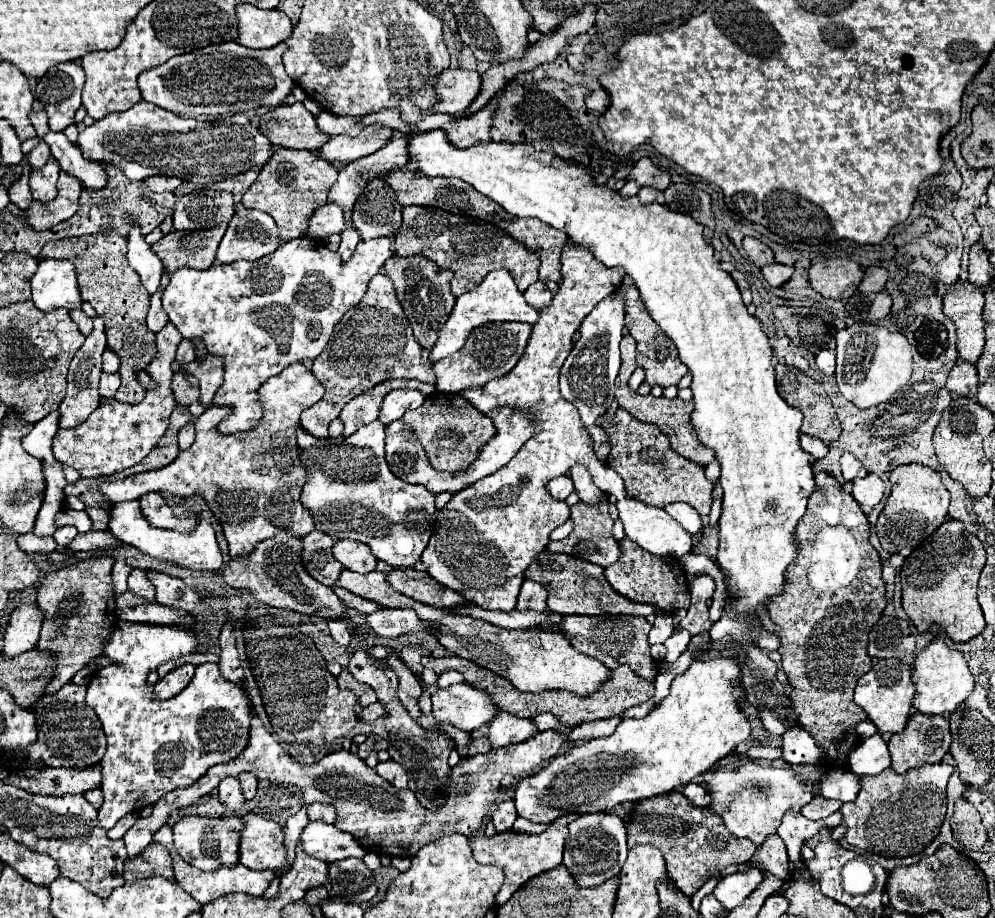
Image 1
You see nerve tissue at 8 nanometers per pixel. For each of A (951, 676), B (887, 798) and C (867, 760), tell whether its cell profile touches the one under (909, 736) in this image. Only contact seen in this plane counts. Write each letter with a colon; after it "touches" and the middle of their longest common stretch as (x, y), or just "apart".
A: touches (933, 714)
B: touches (913, 768)
C: touches (890, 754)

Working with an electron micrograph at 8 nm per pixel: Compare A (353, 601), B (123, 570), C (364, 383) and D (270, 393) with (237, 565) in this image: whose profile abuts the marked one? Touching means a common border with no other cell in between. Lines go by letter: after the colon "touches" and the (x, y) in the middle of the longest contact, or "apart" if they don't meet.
A: touches (339, 597)
B: apart
C: apart
D: touches (265, 539)

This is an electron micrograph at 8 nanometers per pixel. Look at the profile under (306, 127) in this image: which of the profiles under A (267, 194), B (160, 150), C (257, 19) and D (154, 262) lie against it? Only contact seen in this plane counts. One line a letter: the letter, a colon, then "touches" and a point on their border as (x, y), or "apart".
A: touches (296, 148)
B: touches (265, 135)
C: apart
D: apart

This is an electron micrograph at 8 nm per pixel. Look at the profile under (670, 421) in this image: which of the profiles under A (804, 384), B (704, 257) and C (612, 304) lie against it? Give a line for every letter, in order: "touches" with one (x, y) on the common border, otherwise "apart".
A: apart
B: touches (697, 434)
C: touches (619, 368)

